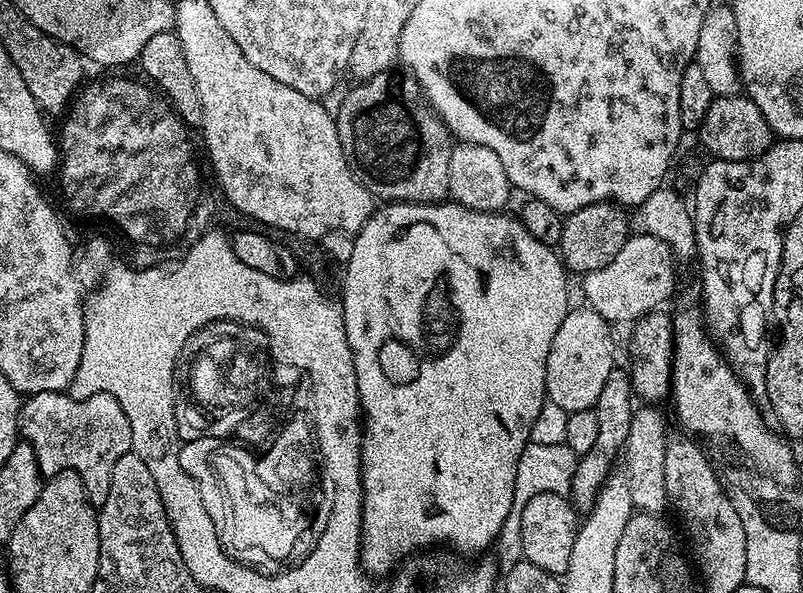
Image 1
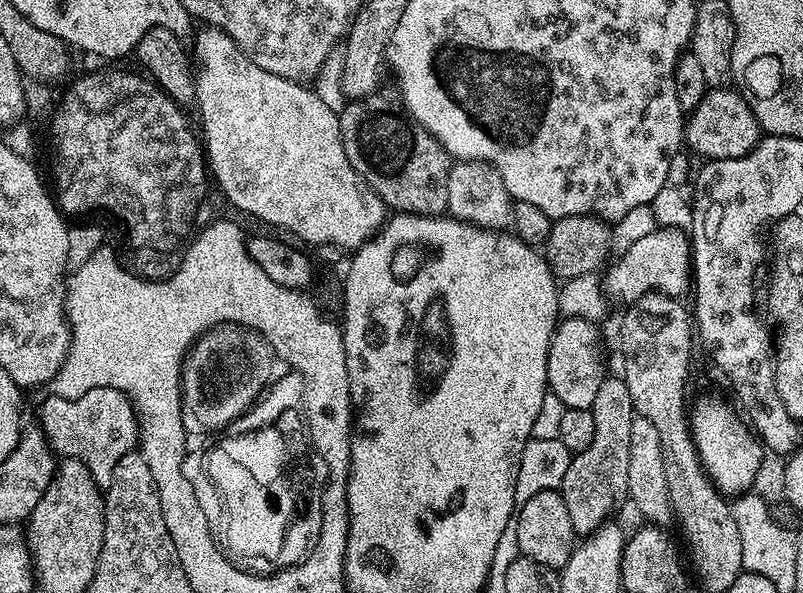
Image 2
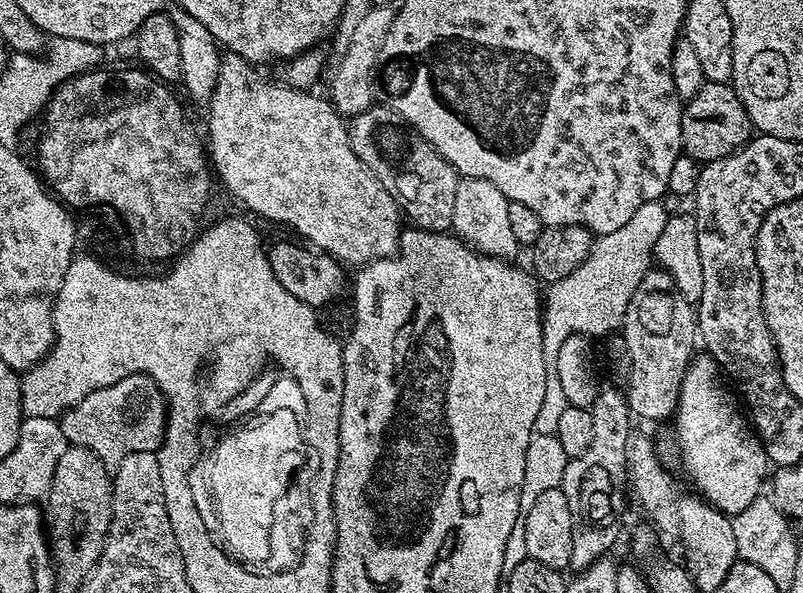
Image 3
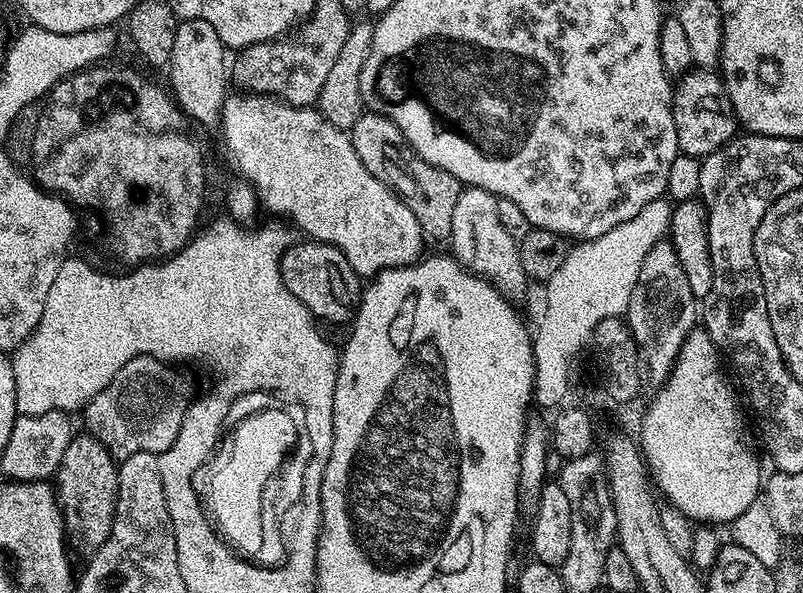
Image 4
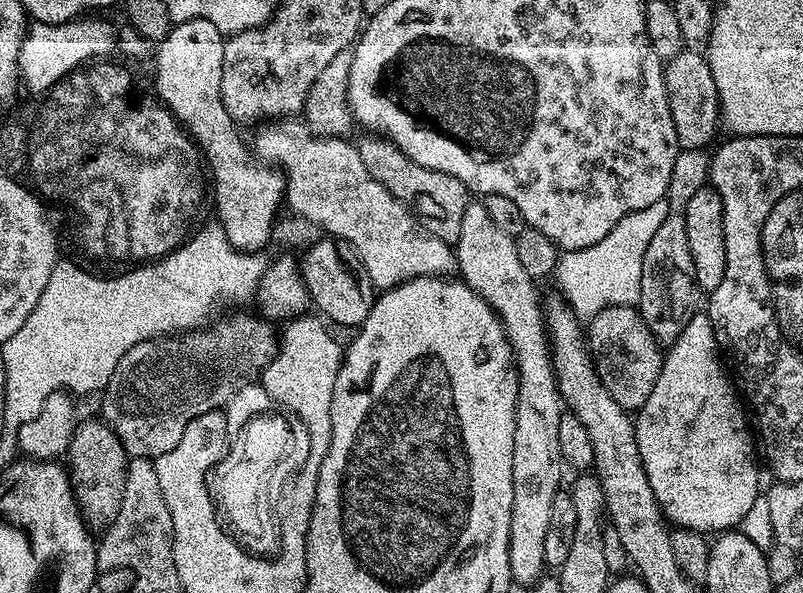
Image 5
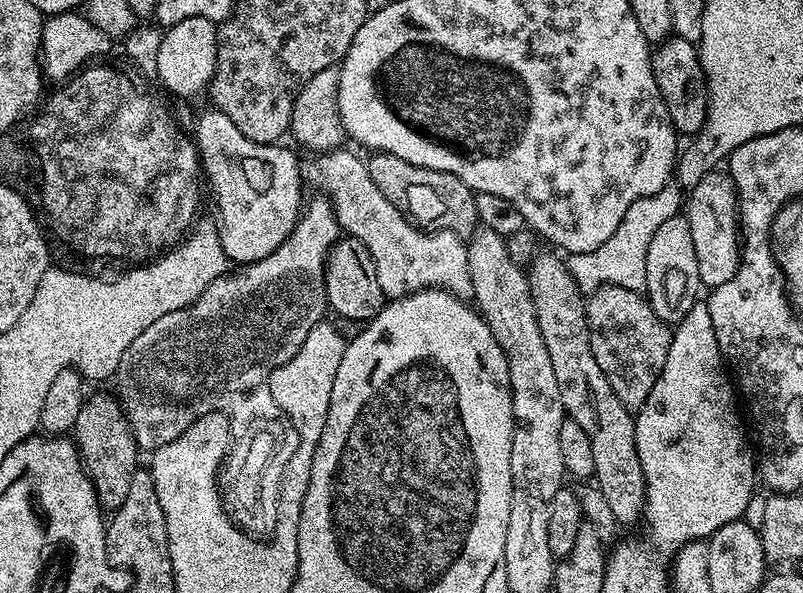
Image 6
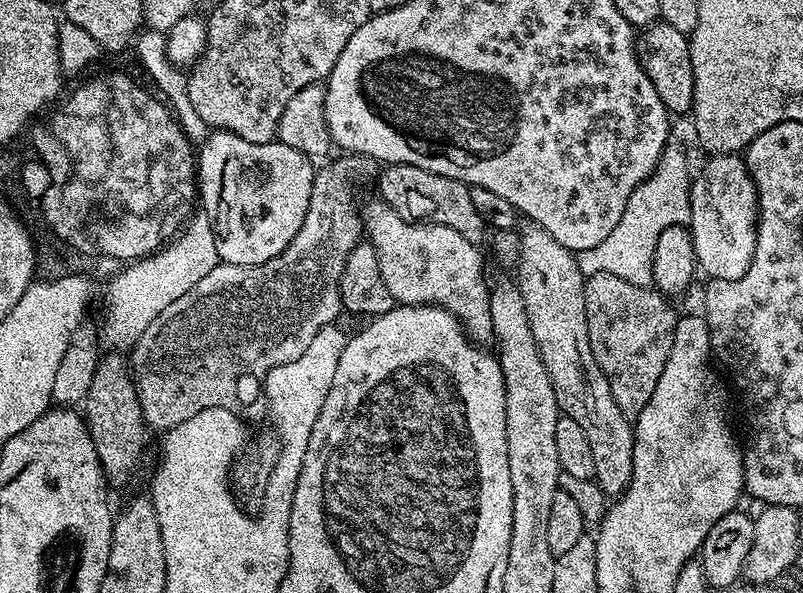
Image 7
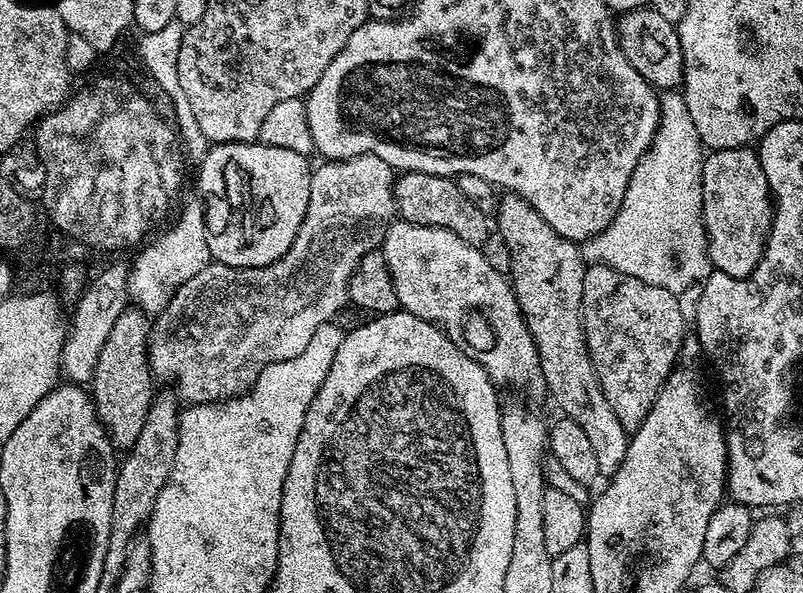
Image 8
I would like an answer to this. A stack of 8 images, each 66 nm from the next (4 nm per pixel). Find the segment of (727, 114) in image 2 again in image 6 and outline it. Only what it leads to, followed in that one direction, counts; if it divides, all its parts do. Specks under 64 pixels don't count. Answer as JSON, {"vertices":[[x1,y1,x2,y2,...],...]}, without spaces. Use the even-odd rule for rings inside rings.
{"vertices":[[673,34,655,45,652,52,652,69,654,82,658,82,662,102,666,102,666,110,677,133,684,135,685,132,688,138,695,137,696,133,702,130,708,113,708,83,702,70,699,47,686,42,686,38]]}

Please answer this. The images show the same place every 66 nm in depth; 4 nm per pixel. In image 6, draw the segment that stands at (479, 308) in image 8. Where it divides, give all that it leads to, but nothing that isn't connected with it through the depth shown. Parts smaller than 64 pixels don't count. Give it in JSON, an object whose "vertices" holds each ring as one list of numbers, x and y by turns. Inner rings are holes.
{"vertices":[[344,151,322,152,312,158,306,164,306,180,331,200,341,229,370,250,385,297,408,296,423,288,440,288,461,298,471,297,467,243,456,232,421,230,370,182,367,163]]}

